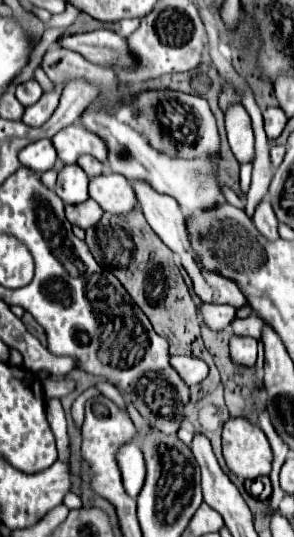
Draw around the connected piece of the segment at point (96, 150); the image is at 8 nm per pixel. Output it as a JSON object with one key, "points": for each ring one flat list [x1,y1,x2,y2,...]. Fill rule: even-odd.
{"points":[[80,123,58,131,58,135,52,137,52,143,56,147,58,157,66,165,76,165,82,155,92,155,98,161,106,163,106,145,102,145,102,139,98,139,98,135,94,135]]}

